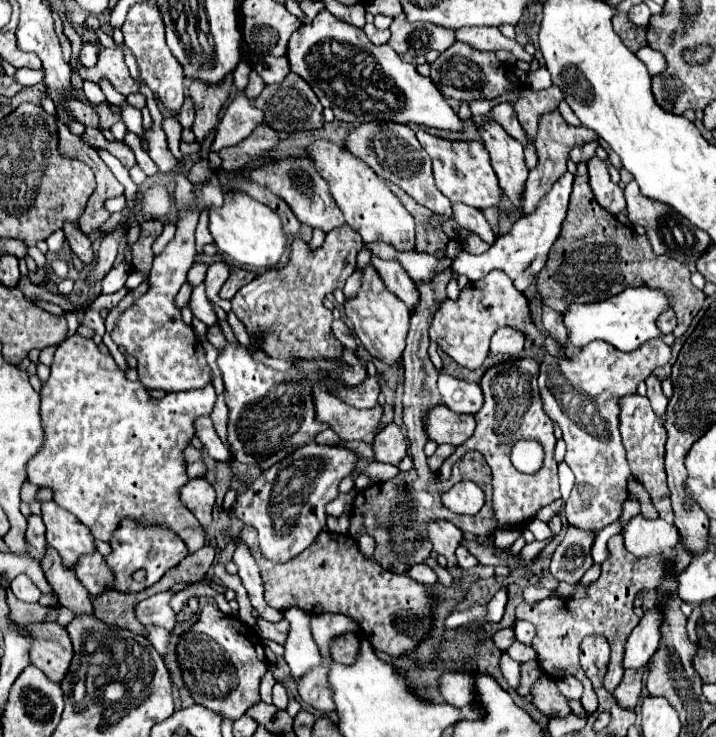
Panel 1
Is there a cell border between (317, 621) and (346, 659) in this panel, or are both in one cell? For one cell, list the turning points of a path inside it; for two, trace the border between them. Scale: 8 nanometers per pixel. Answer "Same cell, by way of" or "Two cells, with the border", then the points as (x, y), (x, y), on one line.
Two cells, with the border (335, 662), (335, 659), (331, 656), (331, 644), (336, 640), (336, 637), (340, 637), (340, 635), (343, 635), (344, 633), (354, 632)

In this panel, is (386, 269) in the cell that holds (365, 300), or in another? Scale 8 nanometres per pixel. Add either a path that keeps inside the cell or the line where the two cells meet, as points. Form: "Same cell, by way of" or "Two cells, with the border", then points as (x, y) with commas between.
Two cells, with the border (371, 264), (382, 278), (382, 281), (384, 281), (386, 289), (390, 293), (396, 294), (396, 297), (399, 297), (400, 301), (403, 301), (408, 309)

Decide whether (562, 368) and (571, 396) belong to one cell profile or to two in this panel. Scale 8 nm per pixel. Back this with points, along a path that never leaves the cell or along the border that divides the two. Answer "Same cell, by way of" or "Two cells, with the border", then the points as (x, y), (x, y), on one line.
Same cell, by way of (575, 381)

